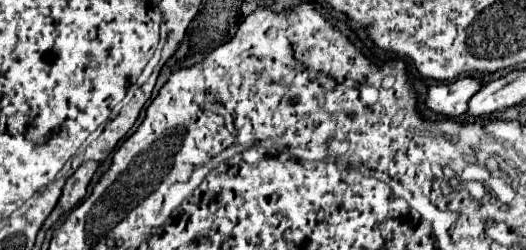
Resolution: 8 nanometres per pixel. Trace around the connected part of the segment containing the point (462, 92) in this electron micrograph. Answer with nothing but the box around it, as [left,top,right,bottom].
[424,78,480,120]

